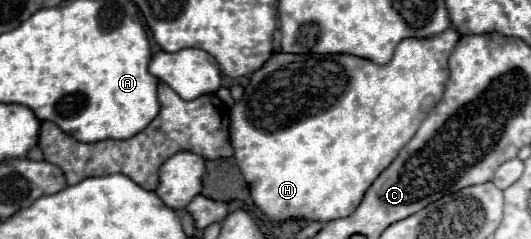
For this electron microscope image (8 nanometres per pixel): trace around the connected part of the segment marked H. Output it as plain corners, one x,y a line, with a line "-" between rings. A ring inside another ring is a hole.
455,28
435,38
405,38
397,44
391,62
383,66
351,54
273,54
251,76
243,100
231,108
229,140
253,202
275,222
289,218
329,222
349,216
371,182
437,106
447,84
447,58
457,40

